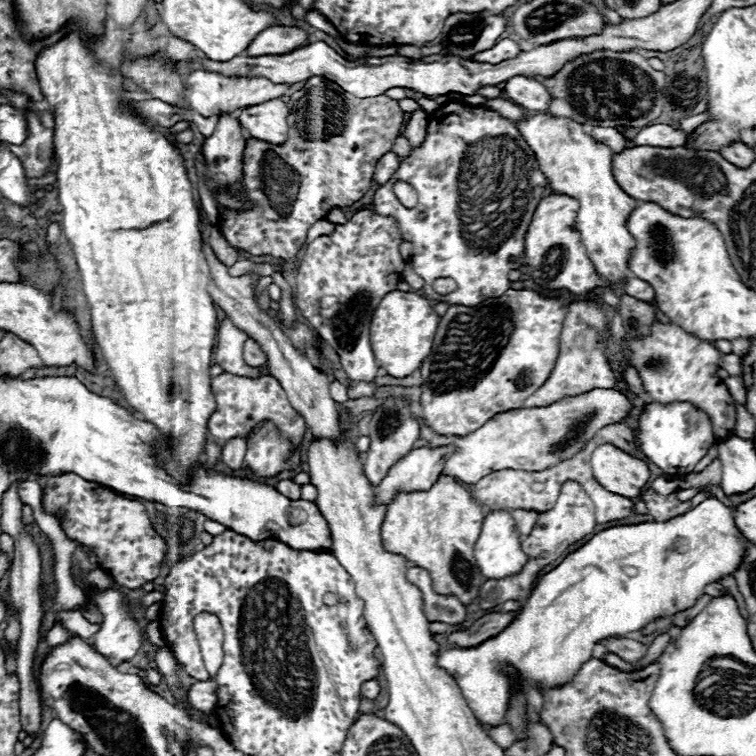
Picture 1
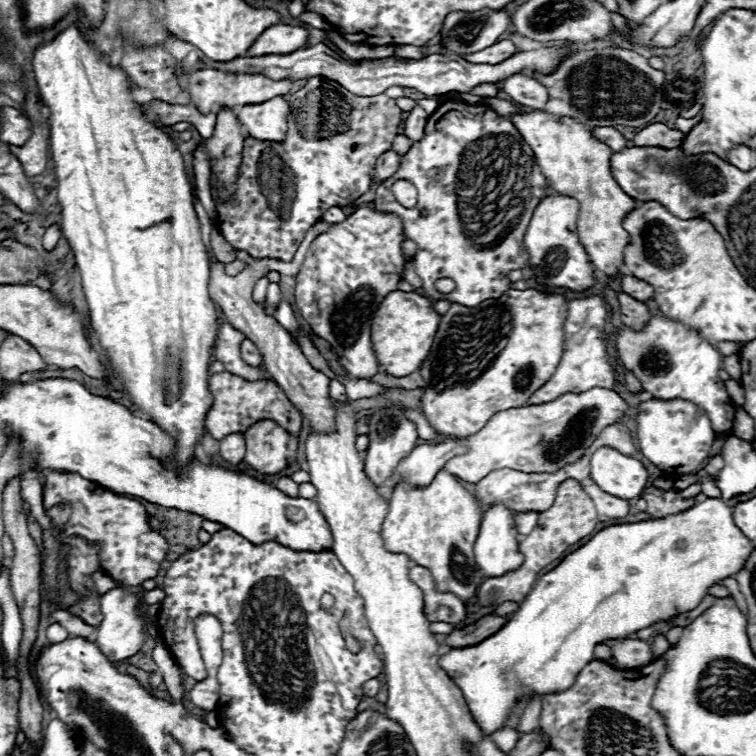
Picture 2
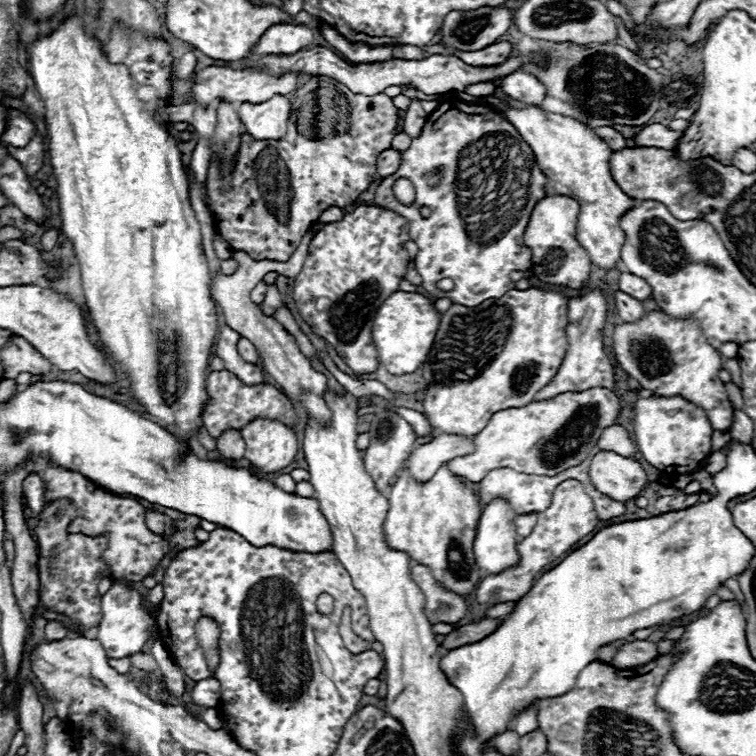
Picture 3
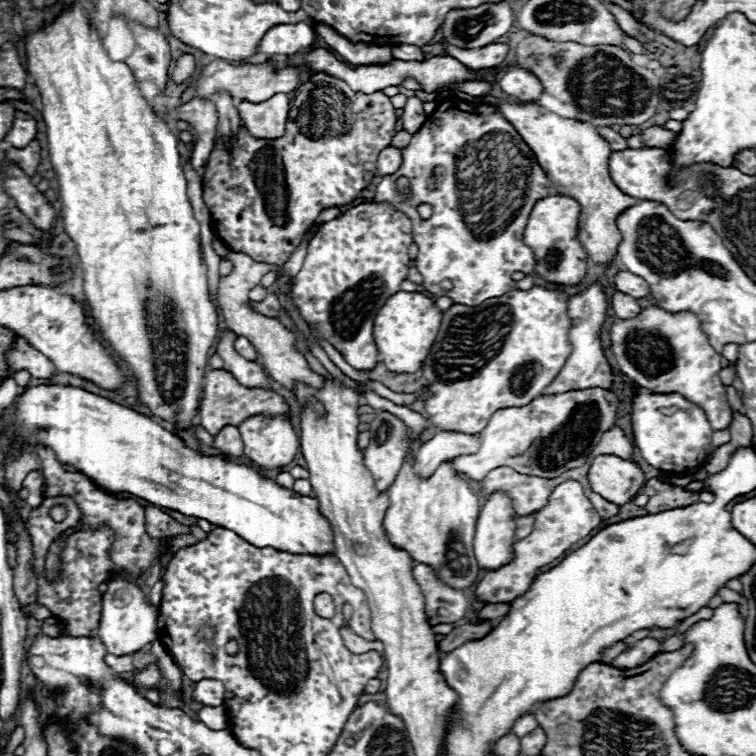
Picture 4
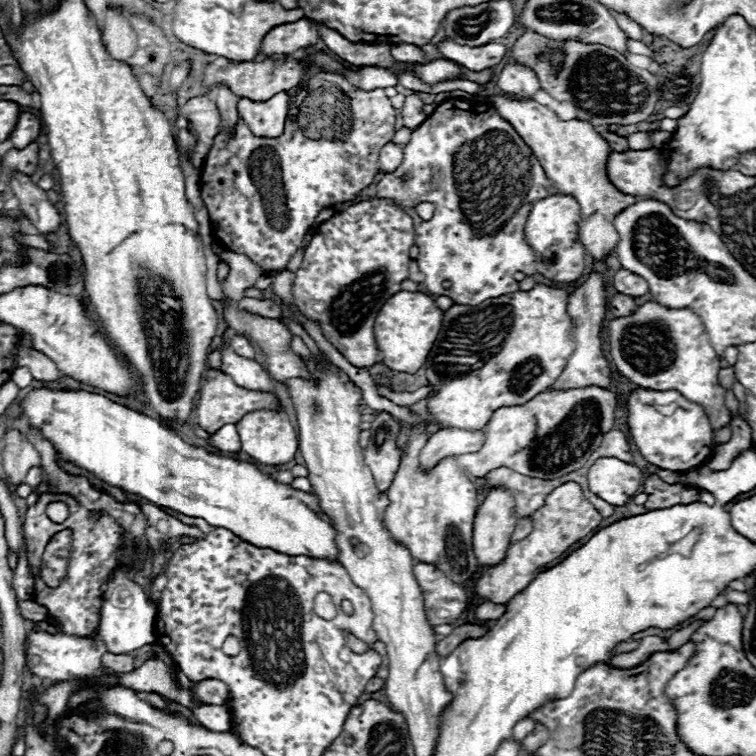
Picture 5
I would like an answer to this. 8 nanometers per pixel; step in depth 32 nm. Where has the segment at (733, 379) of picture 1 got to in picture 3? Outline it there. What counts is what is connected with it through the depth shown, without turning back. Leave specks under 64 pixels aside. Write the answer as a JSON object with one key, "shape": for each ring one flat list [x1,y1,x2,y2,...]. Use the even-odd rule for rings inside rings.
{"shape":[[726,384,726,392,728,392,728,400,730,400,732,408,734,408,734,410,742,410,742,406,744,406,744,400,742,400,742,394,740,394,740,390,738,390,734,384]]}

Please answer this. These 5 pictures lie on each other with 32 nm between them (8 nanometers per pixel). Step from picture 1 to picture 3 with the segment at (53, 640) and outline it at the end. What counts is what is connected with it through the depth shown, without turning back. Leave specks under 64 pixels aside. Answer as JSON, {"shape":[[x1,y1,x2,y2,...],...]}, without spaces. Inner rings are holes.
{"shape":[[48,620,46,628,44,628,44,634,46,634,48,640,58,640,58,638,66,636,68,632,66,632,66,628,64,628,60,622,56,622,56,620]]}

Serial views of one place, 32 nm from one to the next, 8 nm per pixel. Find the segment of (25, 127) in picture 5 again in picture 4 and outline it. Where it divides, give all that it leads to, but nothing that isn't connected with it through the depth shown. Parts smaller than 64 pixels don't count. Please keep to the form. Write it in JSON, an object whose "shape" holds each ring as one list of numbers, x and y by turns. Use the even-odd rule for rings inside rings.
{"shape":[[16,112,16,120,12,130,6,134,6,140,12,142,14,148,24,148,28,146,38,134,38,122,24,112]]}

